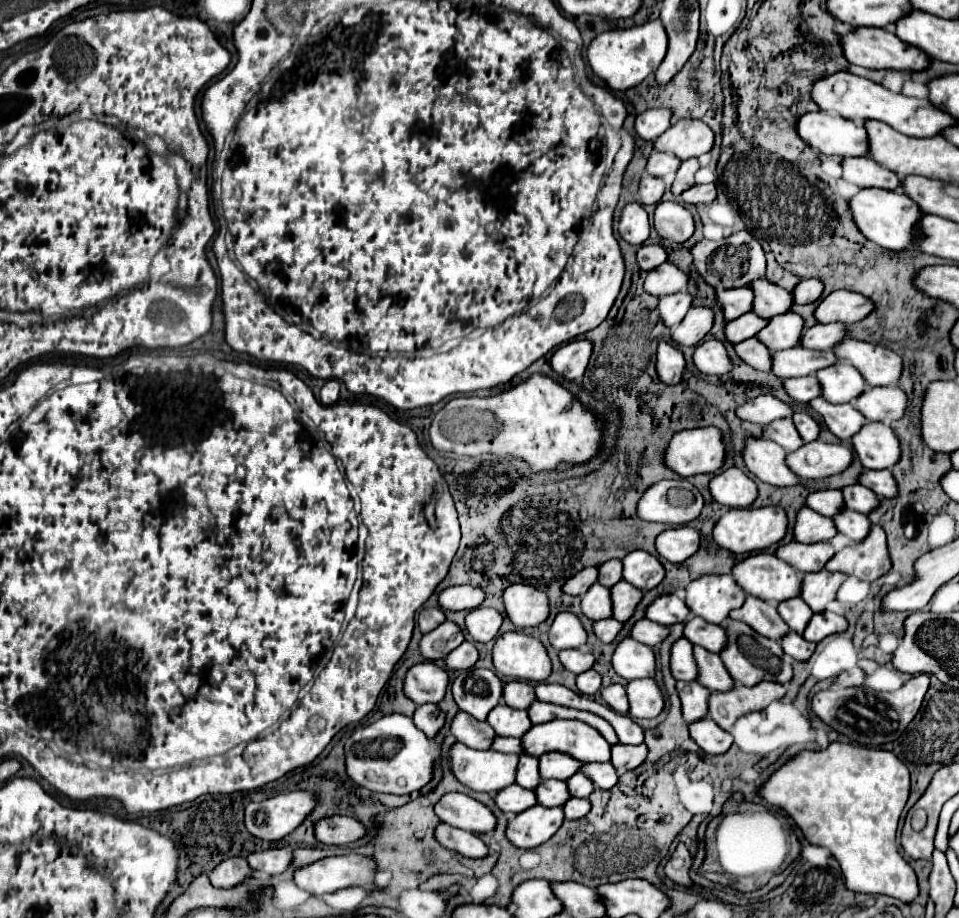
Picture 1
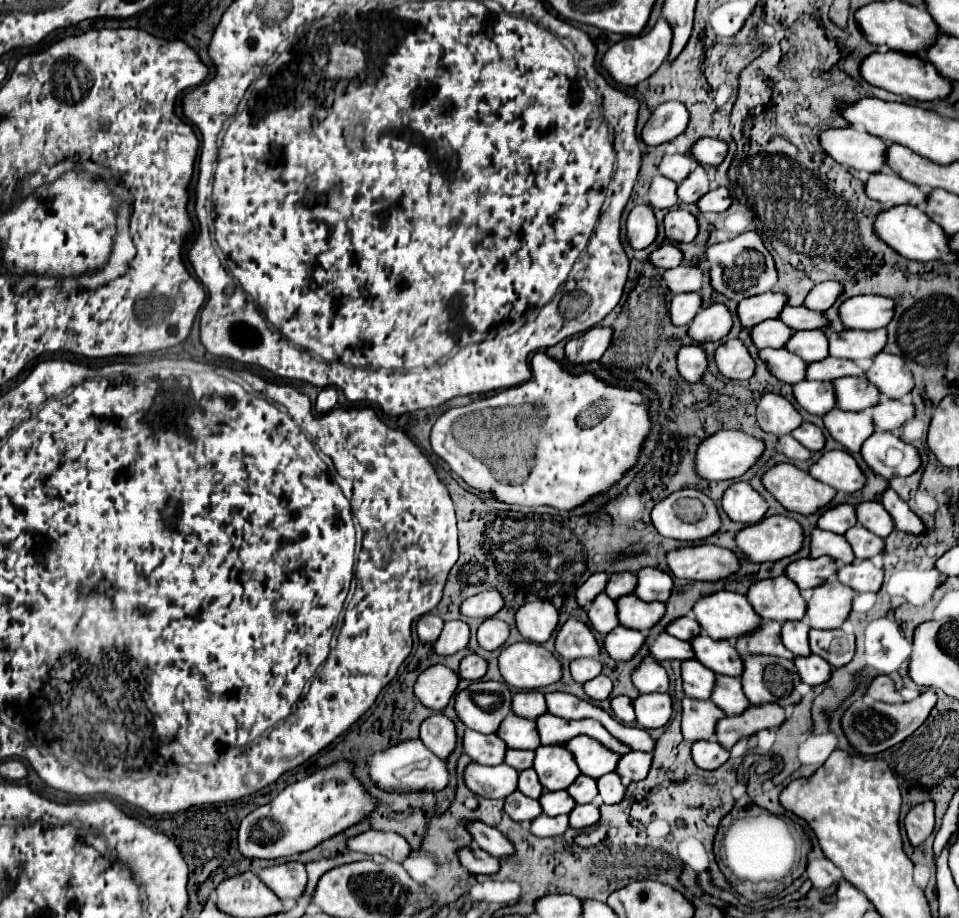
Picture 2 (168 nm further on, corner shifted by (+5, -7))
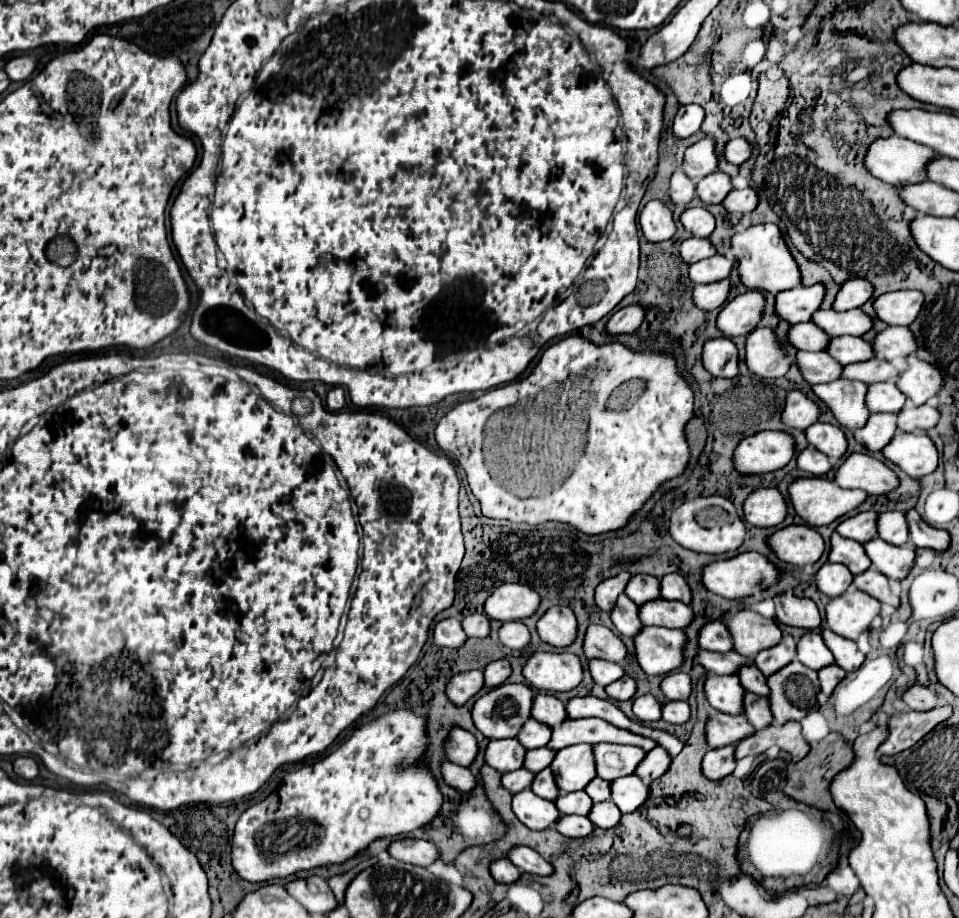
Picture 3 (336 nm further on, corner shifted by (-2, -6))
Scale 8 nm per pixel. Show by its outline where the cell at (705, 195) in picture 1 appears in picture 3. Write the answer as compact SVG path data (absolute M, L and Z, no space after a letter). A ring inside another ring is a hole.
M743 188L743 190L731 190L725 200L721 202L725 206L727 212L731 214L747 214L757 206L757 194L751 188Z

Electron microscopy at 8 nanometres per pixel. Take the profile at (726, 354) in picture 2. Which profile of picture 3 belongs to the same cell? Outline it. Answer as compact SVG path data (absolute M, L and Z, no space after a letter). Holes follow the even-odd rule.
M755 328L745 340L745 364L761 378L783 376L795 360L795 348L781 344L769 328Z

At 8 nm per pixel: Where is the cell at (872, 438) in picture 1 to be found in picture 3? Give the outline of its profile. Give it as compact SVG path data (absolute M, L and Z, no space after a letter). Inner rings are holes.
M897 432L881 450L887 460L911 478L923 478L937 468L937 448L925 432Z

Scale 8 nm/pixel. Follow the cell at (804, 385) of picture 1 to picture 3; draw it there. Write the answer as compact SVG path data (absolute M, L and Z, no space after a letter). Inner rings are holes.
M833 380L827 384L815 384L813 392L827 404L843 428L855 430L867 422L869 410L863 406L867 384L855 380Z

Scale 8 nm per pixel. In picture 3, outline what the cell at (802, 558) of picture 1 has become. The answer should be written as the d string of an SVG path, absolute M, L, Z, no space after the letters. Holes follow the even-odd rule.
M827 562L815 574L815 582L817 582L819 592L833 598L833 596L843 594L849 588L849 584L853 582L853 574L847 570L845 564Z

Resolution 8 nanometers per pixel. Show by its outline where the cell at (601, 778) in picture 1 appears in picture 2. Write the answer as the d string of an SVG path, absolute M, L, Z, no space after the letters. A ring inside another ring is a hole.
M608 773L604 777L598 779L598 789L600 789L600 799L606 805L616 805L624 799L626 793L626 785L622 783L622 779L616 773Z

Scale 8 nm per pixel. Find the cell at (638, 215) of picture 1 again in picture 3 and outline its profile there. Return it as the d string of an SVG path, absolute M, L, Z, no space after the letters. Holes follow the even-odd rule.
M651 200L645 204L645 208L639 214L639 224L641 224L643 236L649 242L663 242L675 234L673 214L659 200Z

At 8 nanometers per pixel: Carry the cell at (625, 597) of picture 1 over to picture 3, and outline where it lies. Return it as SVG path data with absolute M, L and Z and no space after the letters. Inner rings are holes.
M649 600L639 606L639 620L643 626L685 628L693 618L693 610L677 600Z

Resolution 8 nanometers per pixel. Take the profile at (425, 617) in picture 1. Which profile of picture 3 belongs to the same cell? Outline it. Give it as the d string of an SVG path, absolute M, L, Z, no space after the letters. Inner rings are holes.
M445 618L435 624L433 628L433 642L439 646L449 646L449 648L459 648L467 636L463 634L461 620L457 618Z

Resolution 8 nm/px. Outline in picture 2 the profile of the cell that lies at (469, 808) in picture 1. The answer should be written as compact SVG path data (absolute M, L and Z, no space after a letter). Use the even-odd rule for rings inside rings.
M474 821L470 825L470 833L474 837L474 843L478 843L490 855L494 855L498 859L506 859L506 857L514 855L514 845L510 843L510 839L506 835L502 835L500 831L496 831L494 827L486 827L484 823Z

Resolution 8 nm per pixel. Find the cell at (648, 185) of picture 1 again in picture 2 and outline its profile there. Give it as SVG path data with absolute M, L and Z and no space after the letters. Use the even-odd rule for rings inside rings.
M656 175L648 193L648 201L654 209L670 209L678 203L676 195L676 183L664 175Z

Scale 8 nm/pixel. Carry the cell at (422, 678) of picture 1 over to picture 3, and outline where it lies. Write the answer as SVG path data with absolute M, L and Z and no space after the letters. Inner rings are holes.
M467 670L453 674L453 678L445 684L445 696L451 704L463 706L473 694L477 694L483 686L483 672L481 670Z

